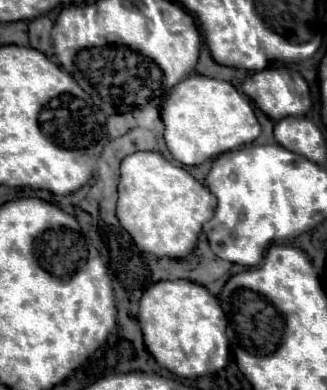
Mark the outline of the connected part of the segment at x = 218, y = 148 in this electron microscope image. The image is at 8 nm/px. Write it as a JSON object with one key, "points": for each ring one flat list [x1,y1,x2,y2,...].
{"points":[[193,74,181,80,163,102,161,118,165,124,165,142,173,158,183,166,203,164,205,160,251,144,259,134,261,126,253,112,251,100,237,92,233,84,217,78]]}

